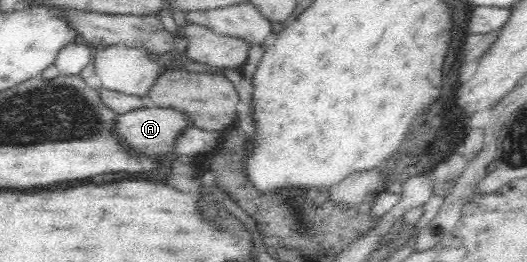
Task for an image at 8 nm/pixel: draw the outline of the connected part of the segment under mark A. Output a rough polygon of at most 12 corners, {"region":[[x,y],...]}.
{"region":[[173,108],[116,118],[116,136],[137,154],[171,154],[190,118]]}

